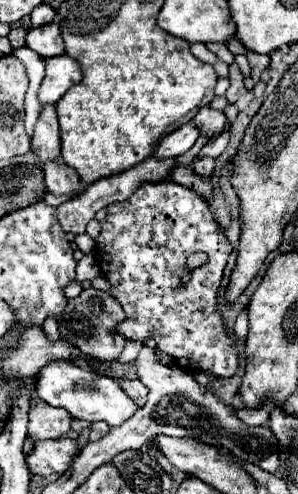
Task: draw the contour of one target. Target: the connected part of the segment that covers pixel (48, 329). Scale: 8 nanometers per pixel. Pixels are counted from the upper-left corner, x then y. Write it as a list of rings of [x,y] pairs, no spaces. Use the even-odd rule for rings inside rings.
[[[48,317],[45,320],[43,328],[44,332],[46,332],[46,336],[48,336],[48,340],[52,340],[52,342],[62,340],[62,336],[60,336],[60,332],[58,332],[58,322],[52,320],[52,317]]]

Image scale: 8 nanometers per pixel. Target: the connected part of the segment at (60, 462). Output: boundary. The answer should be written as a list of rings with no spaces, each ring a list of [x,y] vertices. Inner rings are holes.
[[[72,438],[58,440],[40,440],[36,442],[28,462],[32,474],[48,476],[48,474],[68,474],[72,472],[72,464],[80,452],[80,446]]]

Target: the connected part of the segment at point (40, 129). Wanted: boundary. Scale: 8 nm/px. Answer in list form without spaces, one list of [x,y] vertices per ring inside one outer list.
[[[54,106],[40,110],[32,136],[32,152],[42,164],[60,158],[60,128]]]

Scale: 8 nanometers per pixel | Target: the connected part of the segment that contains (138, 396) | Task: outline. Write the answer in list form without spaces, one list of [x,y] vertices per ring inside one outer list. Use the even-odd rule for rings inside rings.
[[[118,378],[118,384],[124,388],[124,392],[126,392],[126,394],[130,394],[130,396],[132,396],[132,400],[136,400],[136,402],[138,402],[138,406],[146,404],[148,390],[146,390],[146,386],[144,386],[144,384],[142,384],[138,378],[134,378],[134,380]]]

